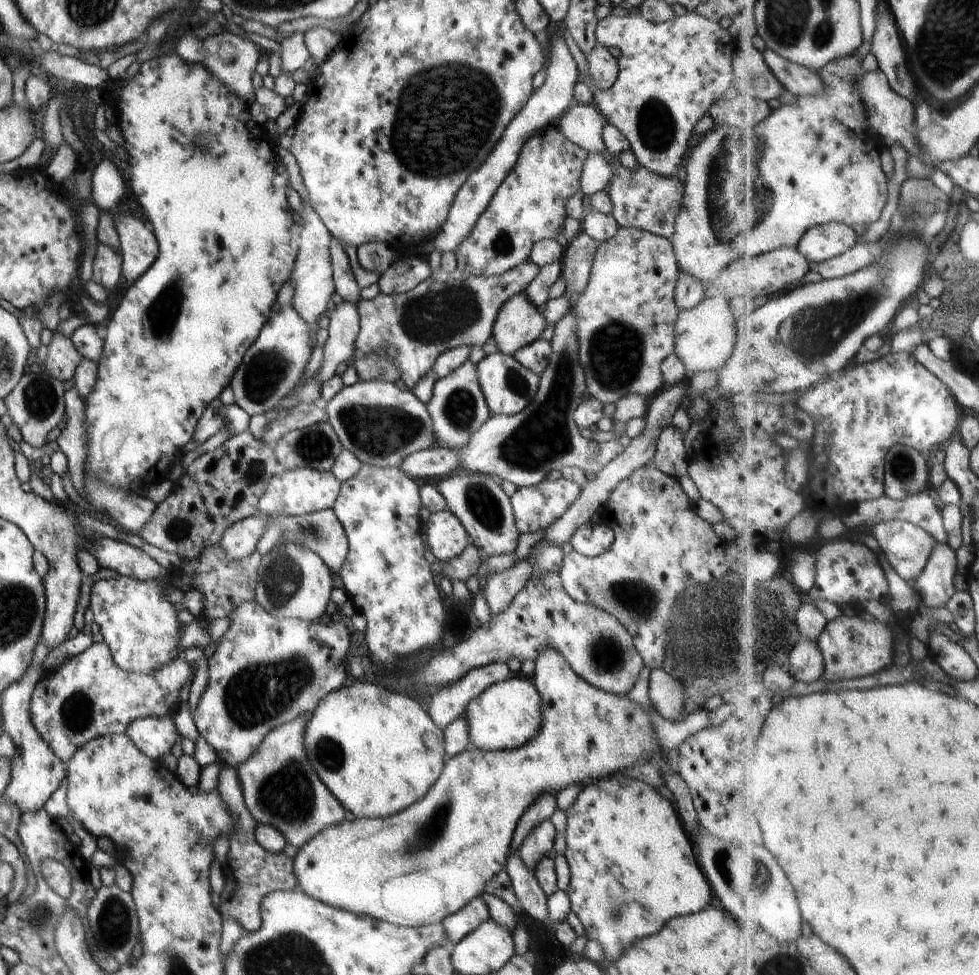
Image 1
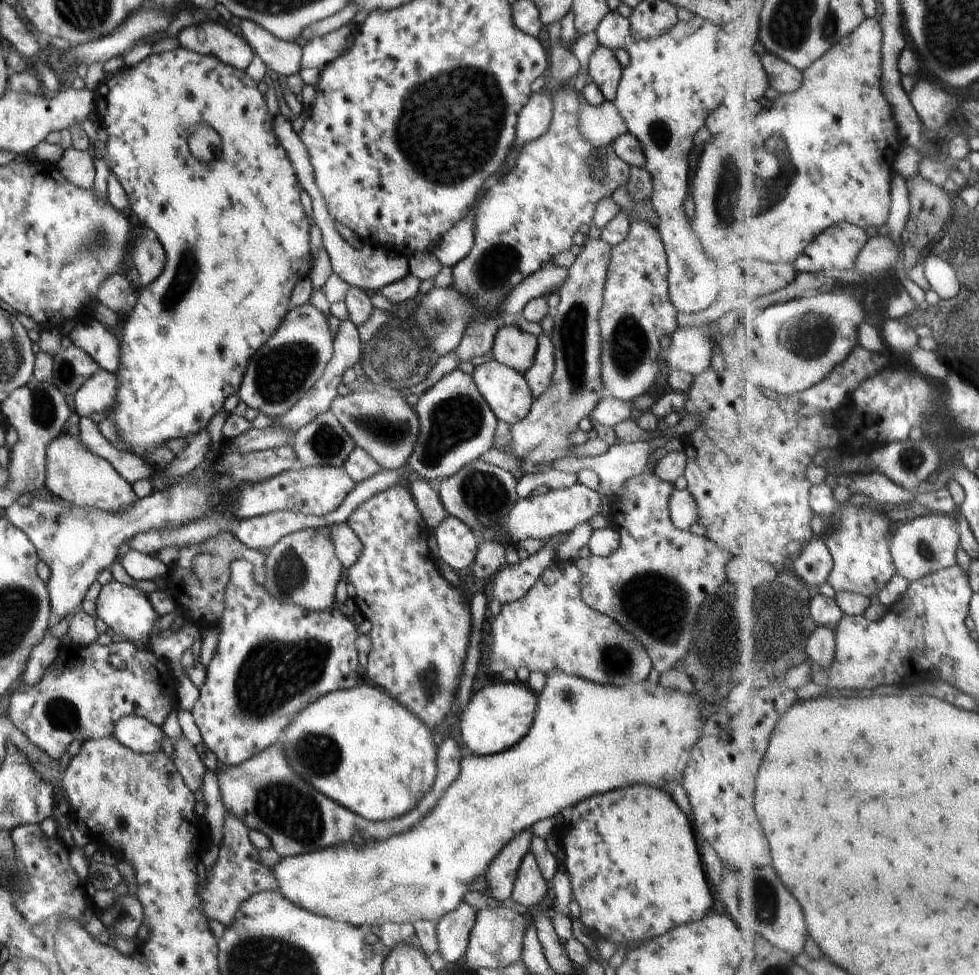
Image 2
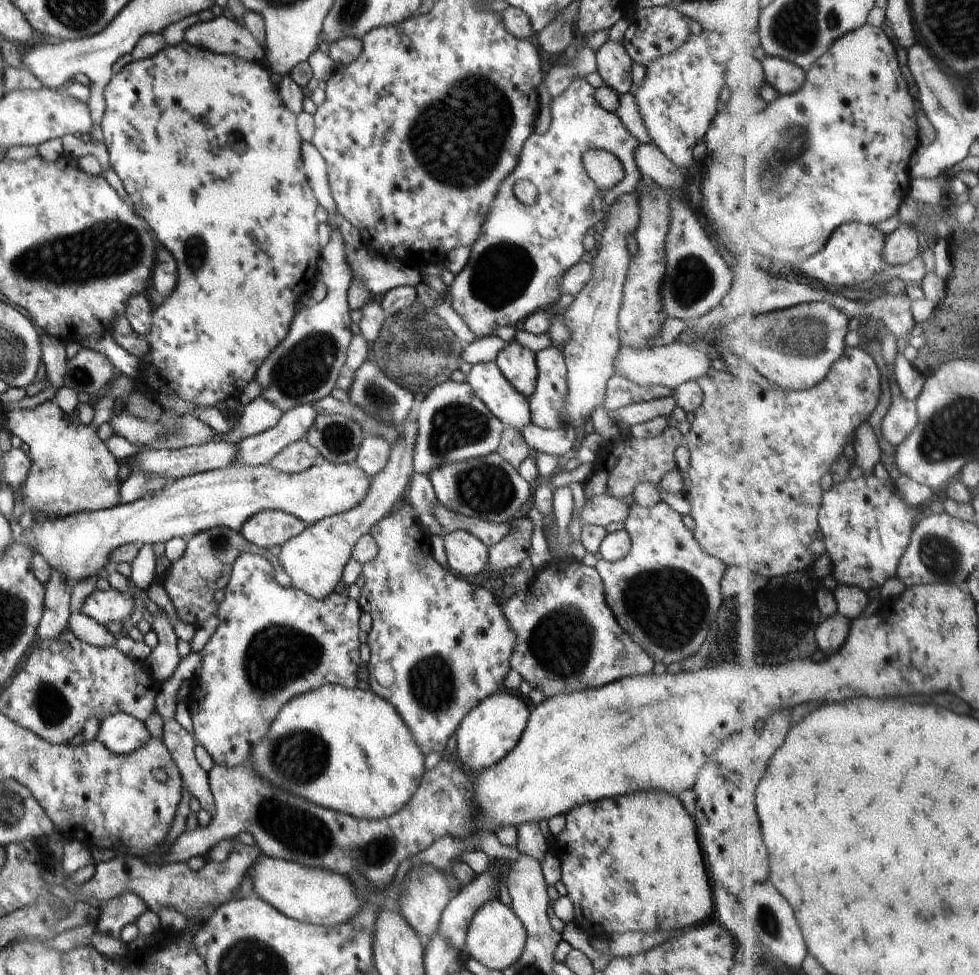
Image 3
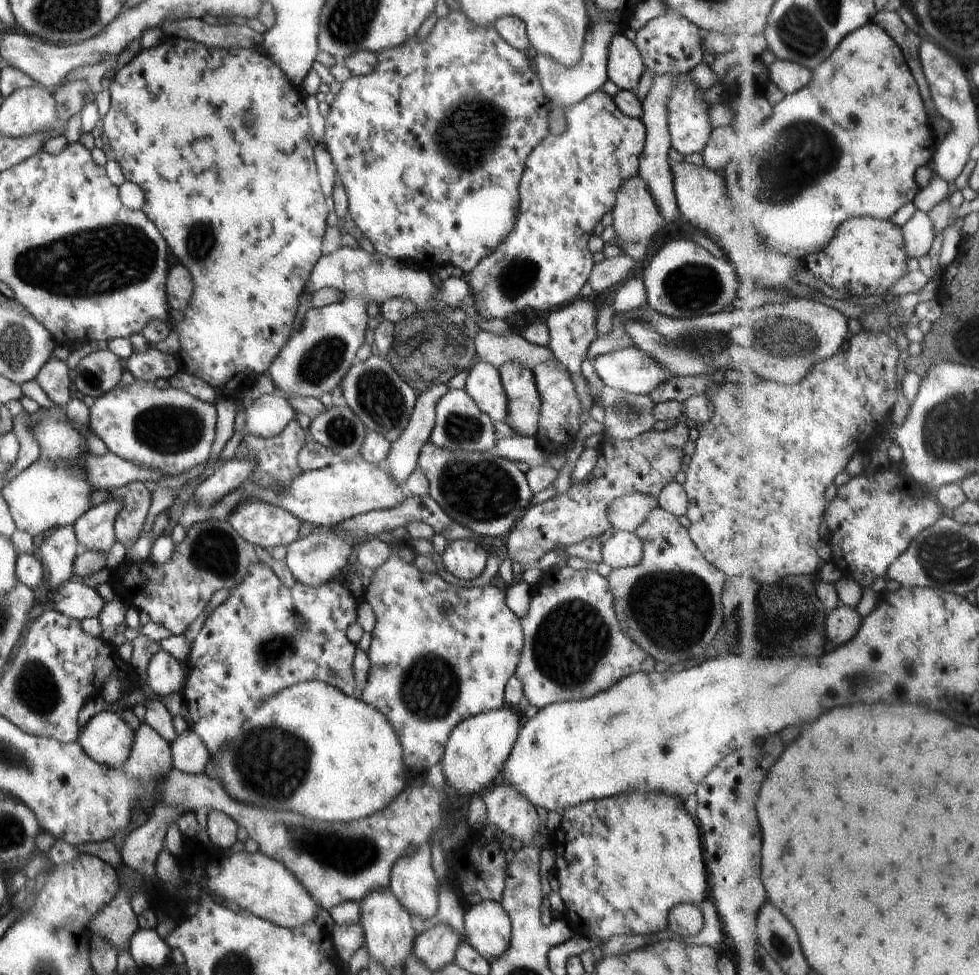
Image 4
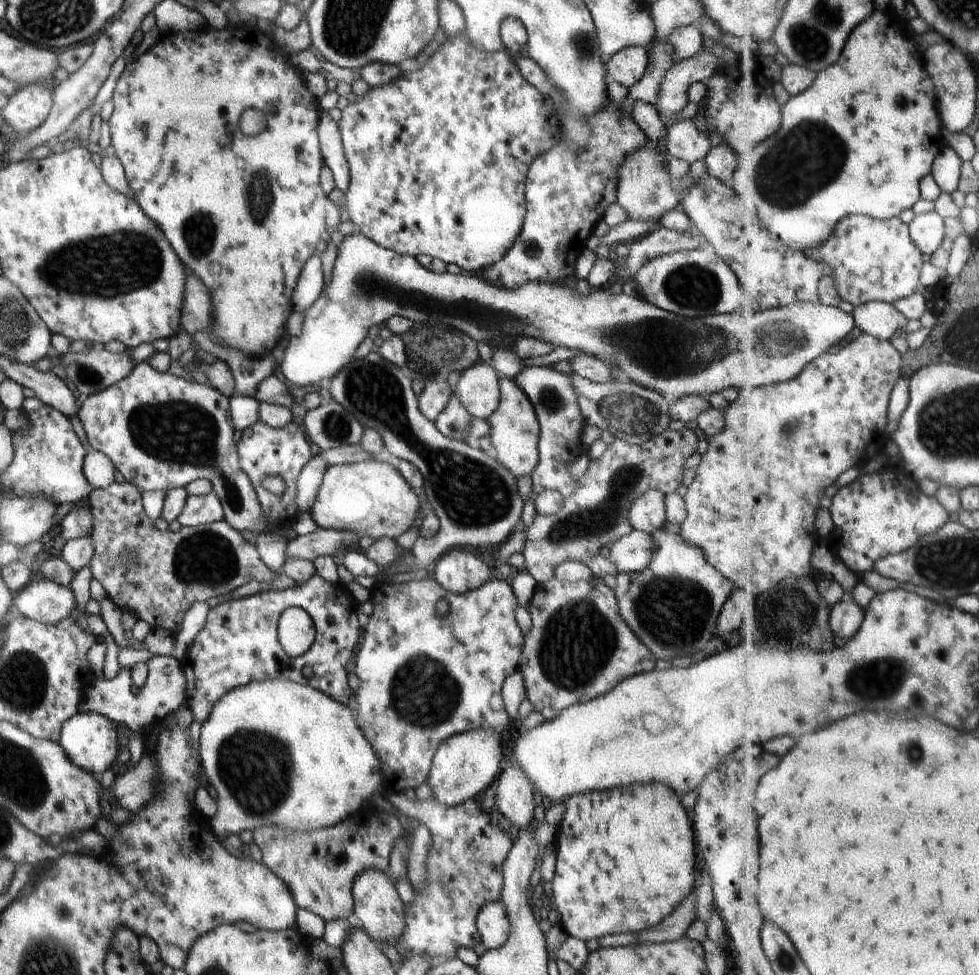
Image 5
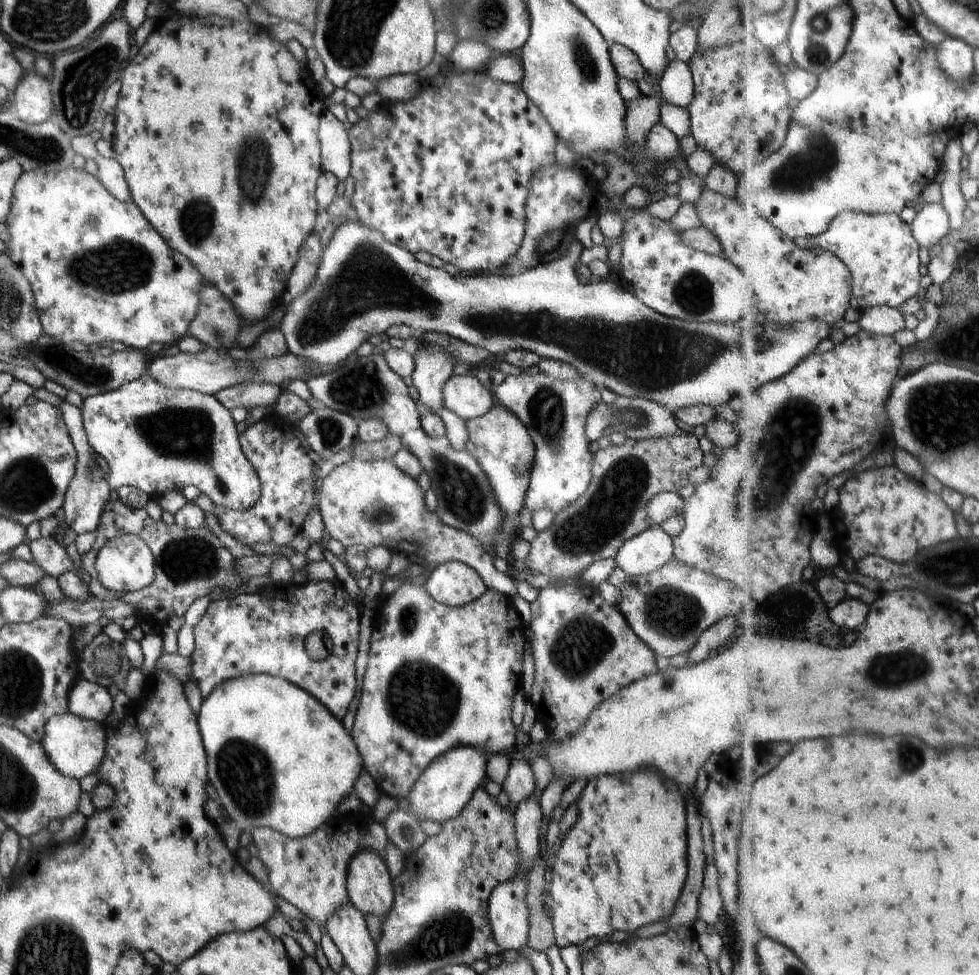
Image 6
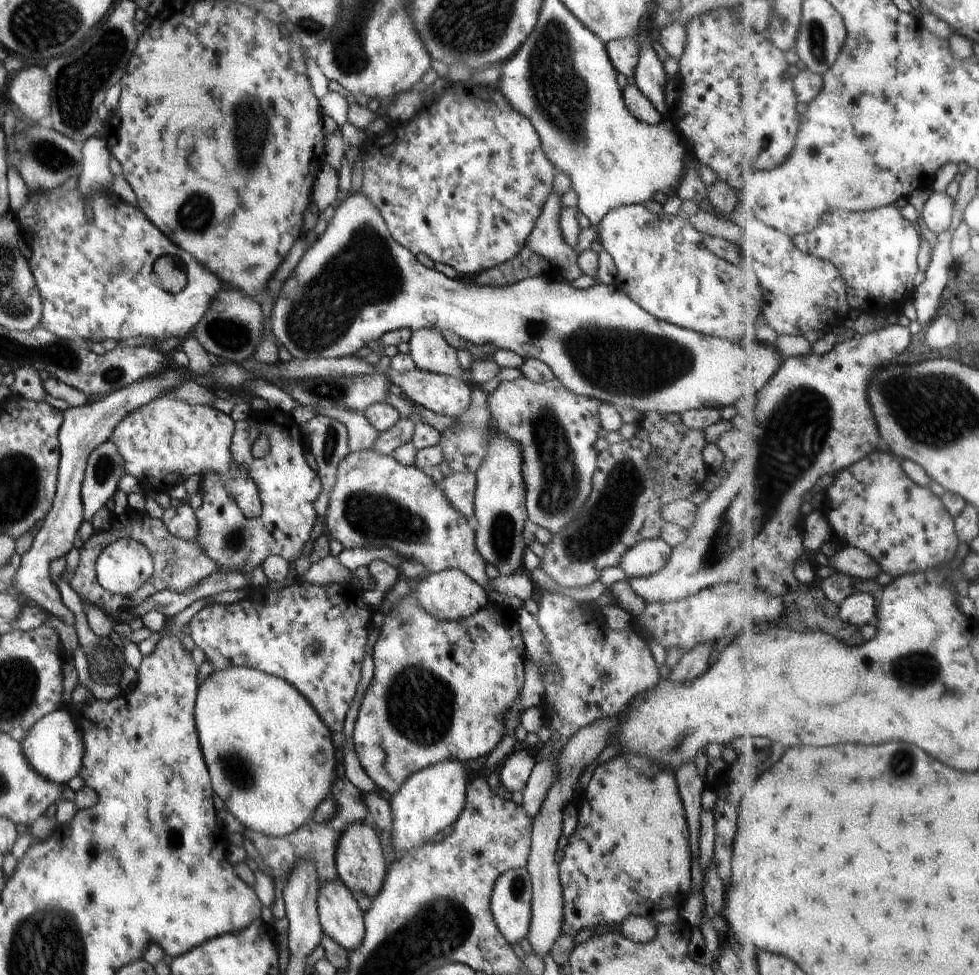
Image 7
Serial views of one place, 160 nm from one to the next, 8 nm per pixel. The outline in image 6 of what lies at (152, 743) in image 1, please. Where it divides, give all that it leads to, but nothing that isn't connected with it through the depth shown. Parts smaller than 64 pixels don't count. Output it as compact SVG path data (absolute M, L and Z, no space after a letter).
M64 713L50 717L44 725L44 732L39 742L50 761L60 774L80 780L95 772L95 768L104 758L105 728L104 724L76 716L74 713Z

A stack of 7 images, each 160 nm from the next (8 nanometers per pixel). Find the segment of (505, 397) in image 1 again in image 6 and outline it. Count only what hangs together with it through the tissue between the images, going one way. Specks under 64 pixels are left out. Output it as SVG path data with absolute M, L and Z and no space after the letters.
M470 374L450 376L442 392L443 408L465 421L481 417L496 404L492 392Z

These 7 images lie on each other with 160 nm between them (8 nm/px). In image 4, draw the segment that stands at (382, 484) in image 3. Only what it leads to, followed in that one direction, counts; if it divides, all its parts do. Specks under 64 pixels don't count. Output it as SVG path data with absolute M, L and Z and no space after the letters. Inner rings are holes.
M440 383L428 387L417 395L408 426L388 450L385 468L404 490L410 473L418 468L417 458L421 446L429 441L434 428L436 405L448 388L447 384ZM319 527L313 530L307 537L298 538L287 545L286 566L294 575L297 582L303 582L308 586L318 586L320 583L334 580L342 568L354 557L354 548L346 540L339 539L329 527Z

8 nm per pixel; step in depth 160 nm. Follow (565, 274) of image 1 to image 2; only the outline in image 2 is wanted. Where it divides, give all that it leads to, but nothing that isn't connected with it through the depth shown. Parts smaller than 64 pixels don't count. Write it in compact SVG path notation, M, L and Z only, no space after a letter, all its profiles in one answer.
M588 237L584 250L577 255L574 264L568 268L568 278L558 292L560 300L556 310L552 313L554 328L550 338L554 345L555 371L548 390L542 396L533 399L533 403L526 418L510 425L511 450L507 453L522 458L520 475L533 473L534 469L549 465L552 461L562 457L572 456L569 448L569 434L578 430L578 422L582 418L589 418L590 413L603 397L604 388L601 379L601 354L603 353L603 338L599 325L599 312L603 307L603 294L607 281L607 268L611 261L612 245L605 240Z

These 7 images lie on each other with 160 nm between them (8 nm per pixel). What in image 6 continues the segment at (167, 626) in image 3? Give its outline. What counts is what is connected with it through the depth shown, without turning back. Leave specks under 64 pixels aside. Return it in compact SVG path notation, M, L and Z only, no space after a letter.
M78 678L68 693L69 712L101 724L111 714L113 698L108 688Z

